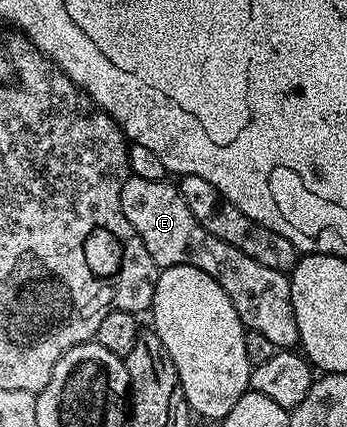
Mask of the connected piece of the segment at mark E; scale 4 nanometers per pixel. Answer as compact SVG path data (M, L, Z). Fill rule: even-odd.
M131 174L120 190L120 210L124 210L124 218L132 222L132 230L140 234L144 250L152 254L152 262L159 269L196 266L196 270L212 274L212 278L220 282L224 294L232 298L232 306L236 306L236 314L240 314L243 328L264 334L278 350L290 350L298 344L289 275L260 266L260 262L248 258L248 254L236 246L228 246L228 242L216 238L216 234L208 234L208 230L196 222L192 210L188 210L184 198L178 193L177 183L169 179L149 180Z

